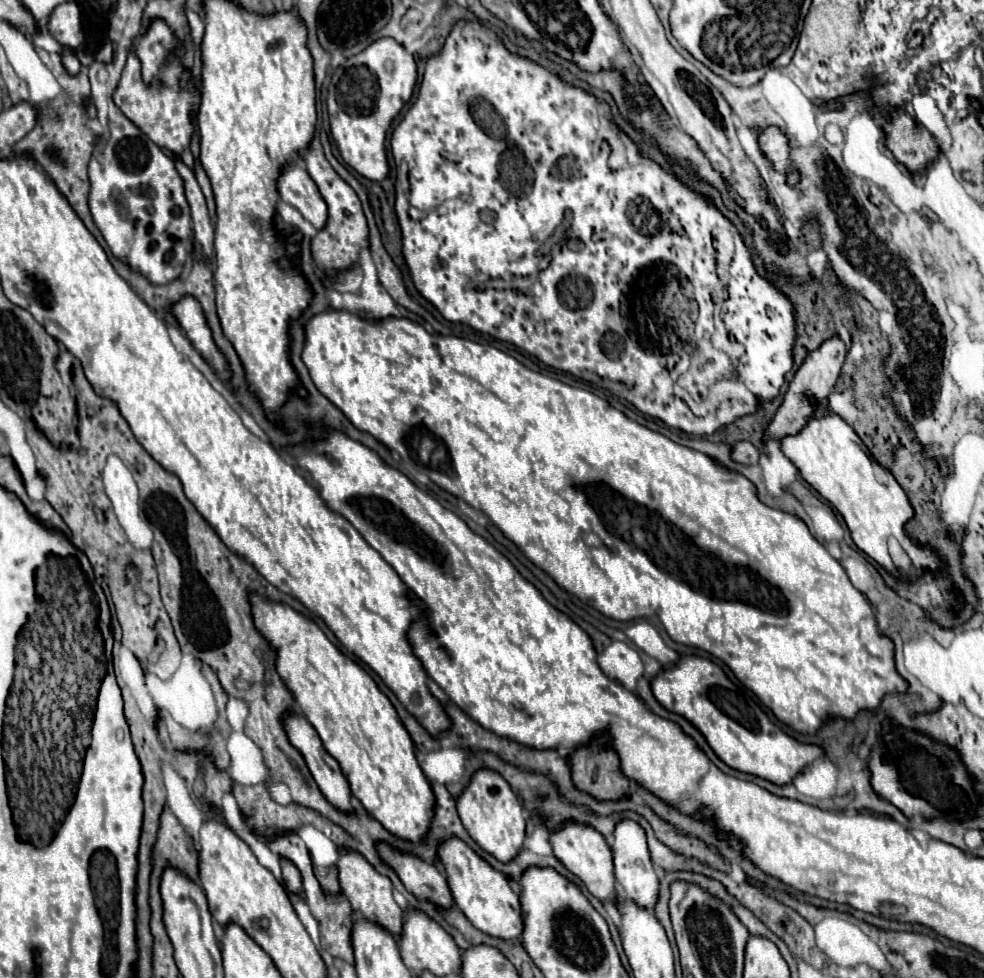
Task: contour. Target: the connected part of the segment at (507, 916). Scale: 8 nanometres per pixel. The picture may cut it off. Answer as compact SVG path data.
M452 836L452 840L440 842L436 856L438 856L436 864L442 866L446 872L446 882L454 898L454 904L464 912L464 916L478 930L490 936L498 936L504 940L518 940L522 934L520 902L518 902L518 894L510 888L506 876L502 872L496 872L466 842L456 840L456 836Z

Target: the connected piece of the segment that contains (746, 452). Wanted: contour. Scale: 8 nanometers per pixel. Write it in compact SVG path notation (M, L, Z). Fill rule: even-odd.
M736 442L732 446L732 460L738 464L756 464L760 458L760 450L756 446L752 446L750 442Z

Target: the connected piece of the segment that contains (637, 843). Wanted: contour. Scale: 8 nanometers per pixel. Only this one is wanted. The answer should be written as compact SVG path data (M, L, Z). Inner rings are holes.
M620 820L614 828L612 838L614 838L614 842L612 842L610 850L612 850L612 864L614 864L616 882L622 886L626 896L632 898L638 906L654 908L654 904L658 900L658 876L652 872L644 828L634 820Z

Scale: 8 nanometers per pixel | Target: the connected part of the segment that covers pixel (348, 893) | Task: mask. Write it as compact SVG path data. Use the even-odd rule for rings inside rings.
M338 846L338 852L340 852L338 882L340 882L342 894L352 904L352 910L360 912L366 920L372 920L372 922L384 926L388 932L392 932L398 938L398 934L402 930L402 910L392 898L392 882L386 876L380 876L376 872L376 868L372 868L372 864L368 864L368 860L364 860L364 856L360 856L360 852L352 852L344 846Z

